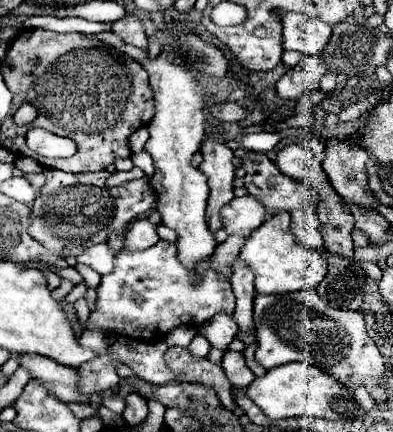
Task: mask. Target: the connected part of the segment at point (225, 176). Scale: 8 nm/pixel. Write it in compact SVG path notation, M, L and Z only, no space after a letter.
M212 127L210 137L202 143L202 157L200 171L208 177L210 197L206 207L206 221L210 231L222 227L220 209L234 199L232 193L232 179L234 179L234 165L232 165L232 149L226 145L226 133L222 127Z

